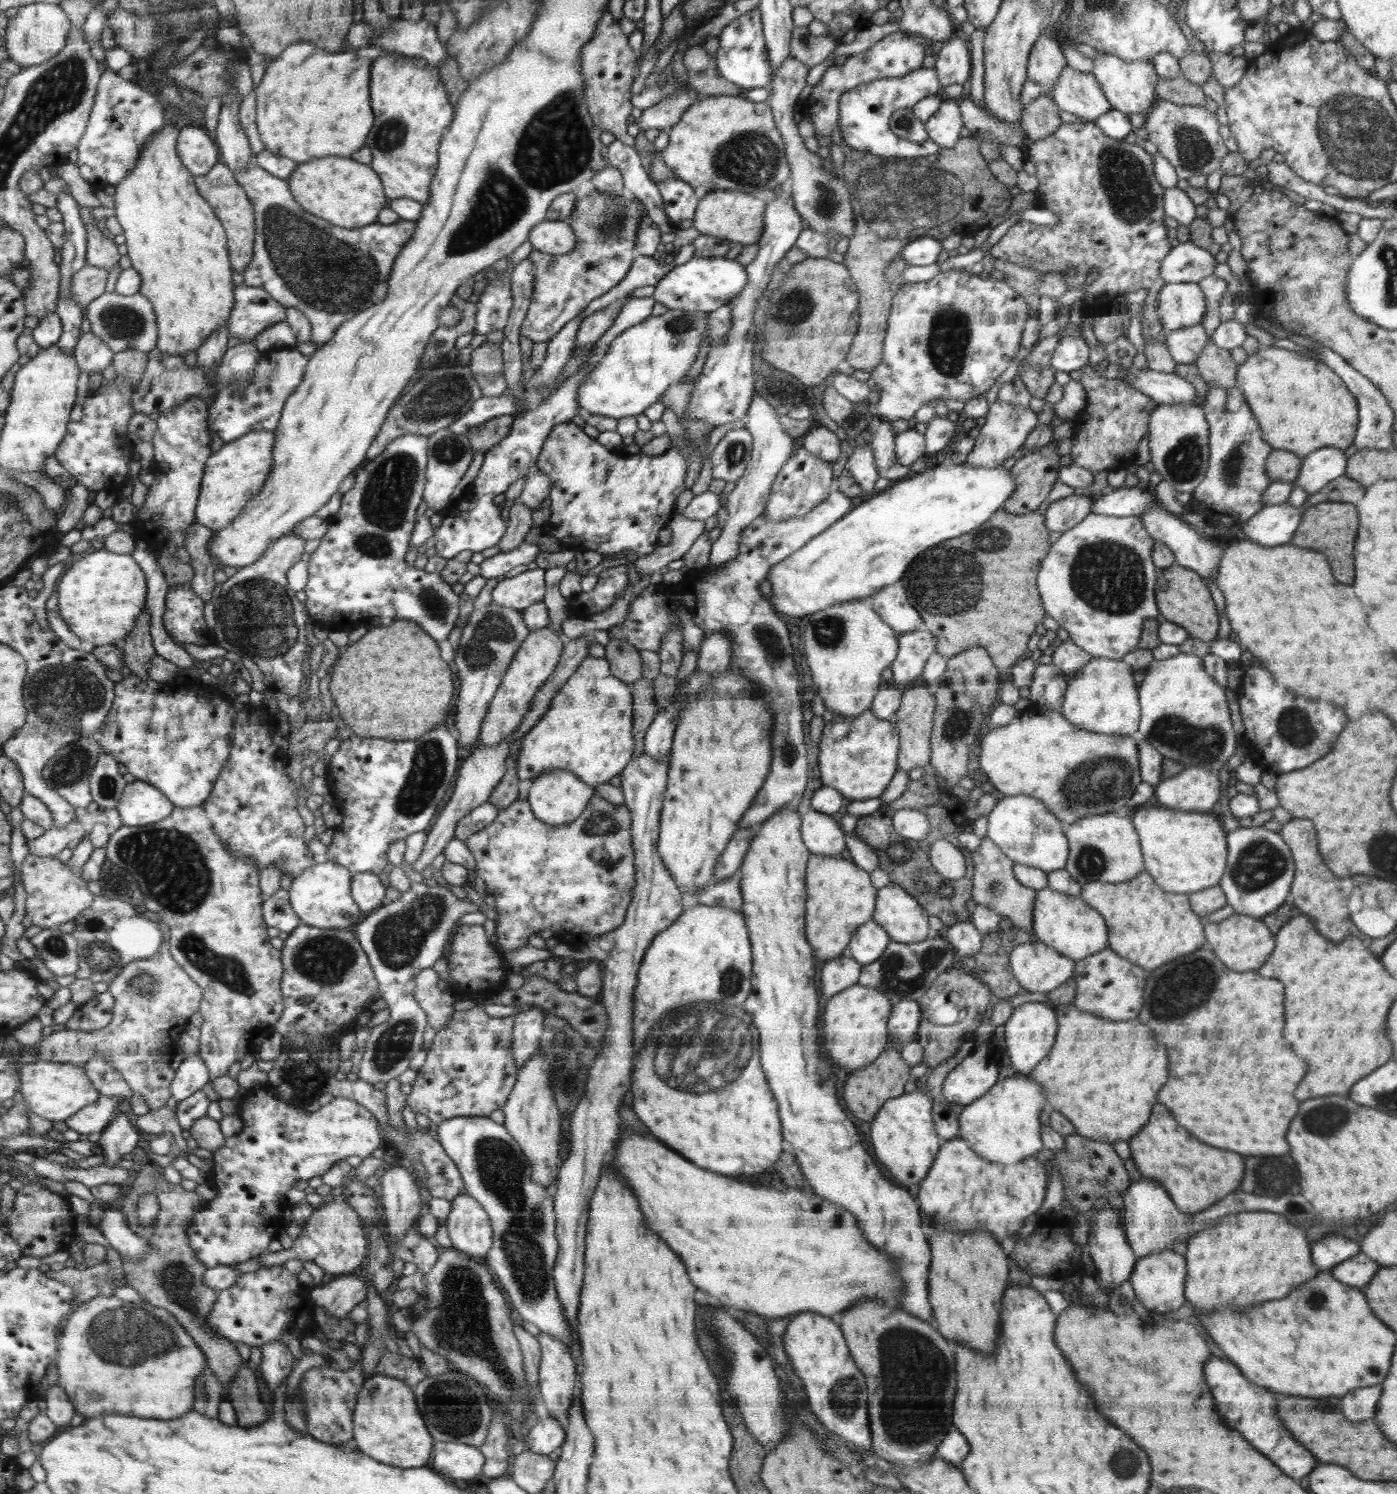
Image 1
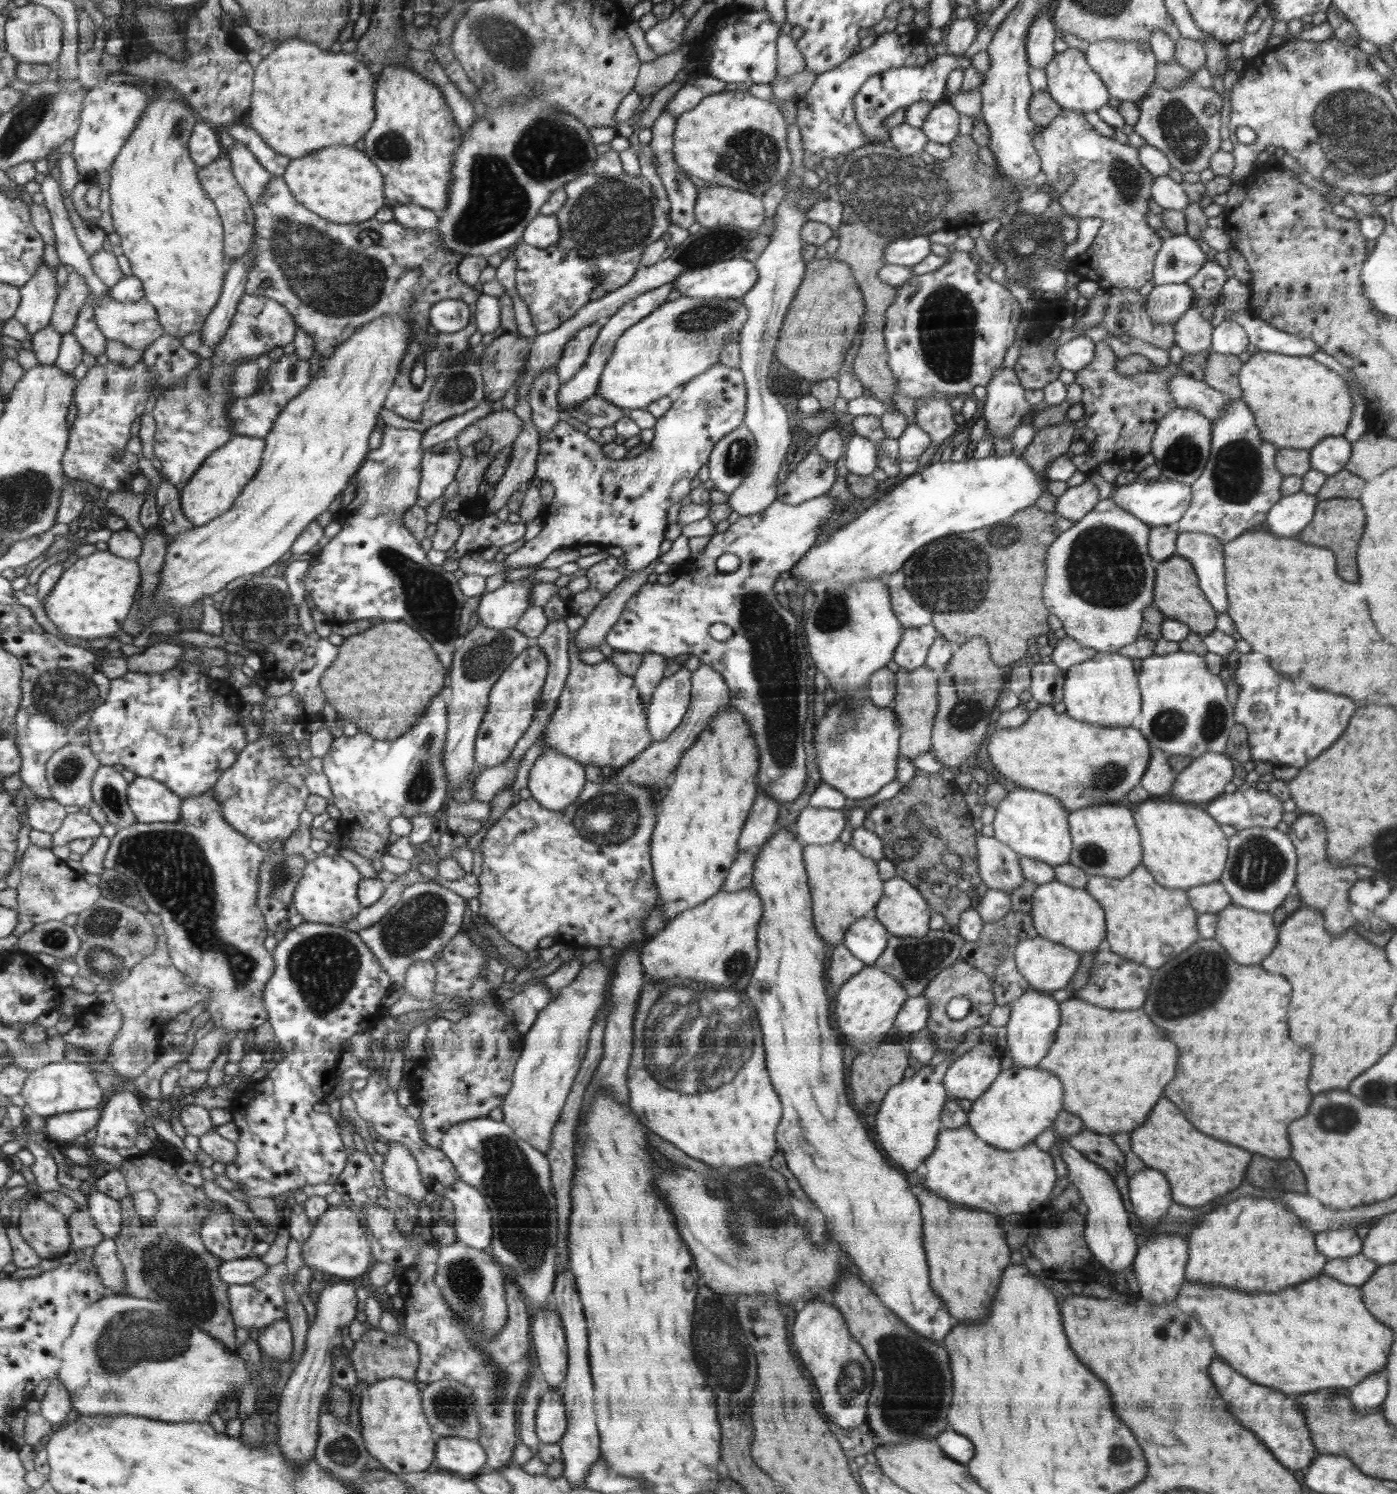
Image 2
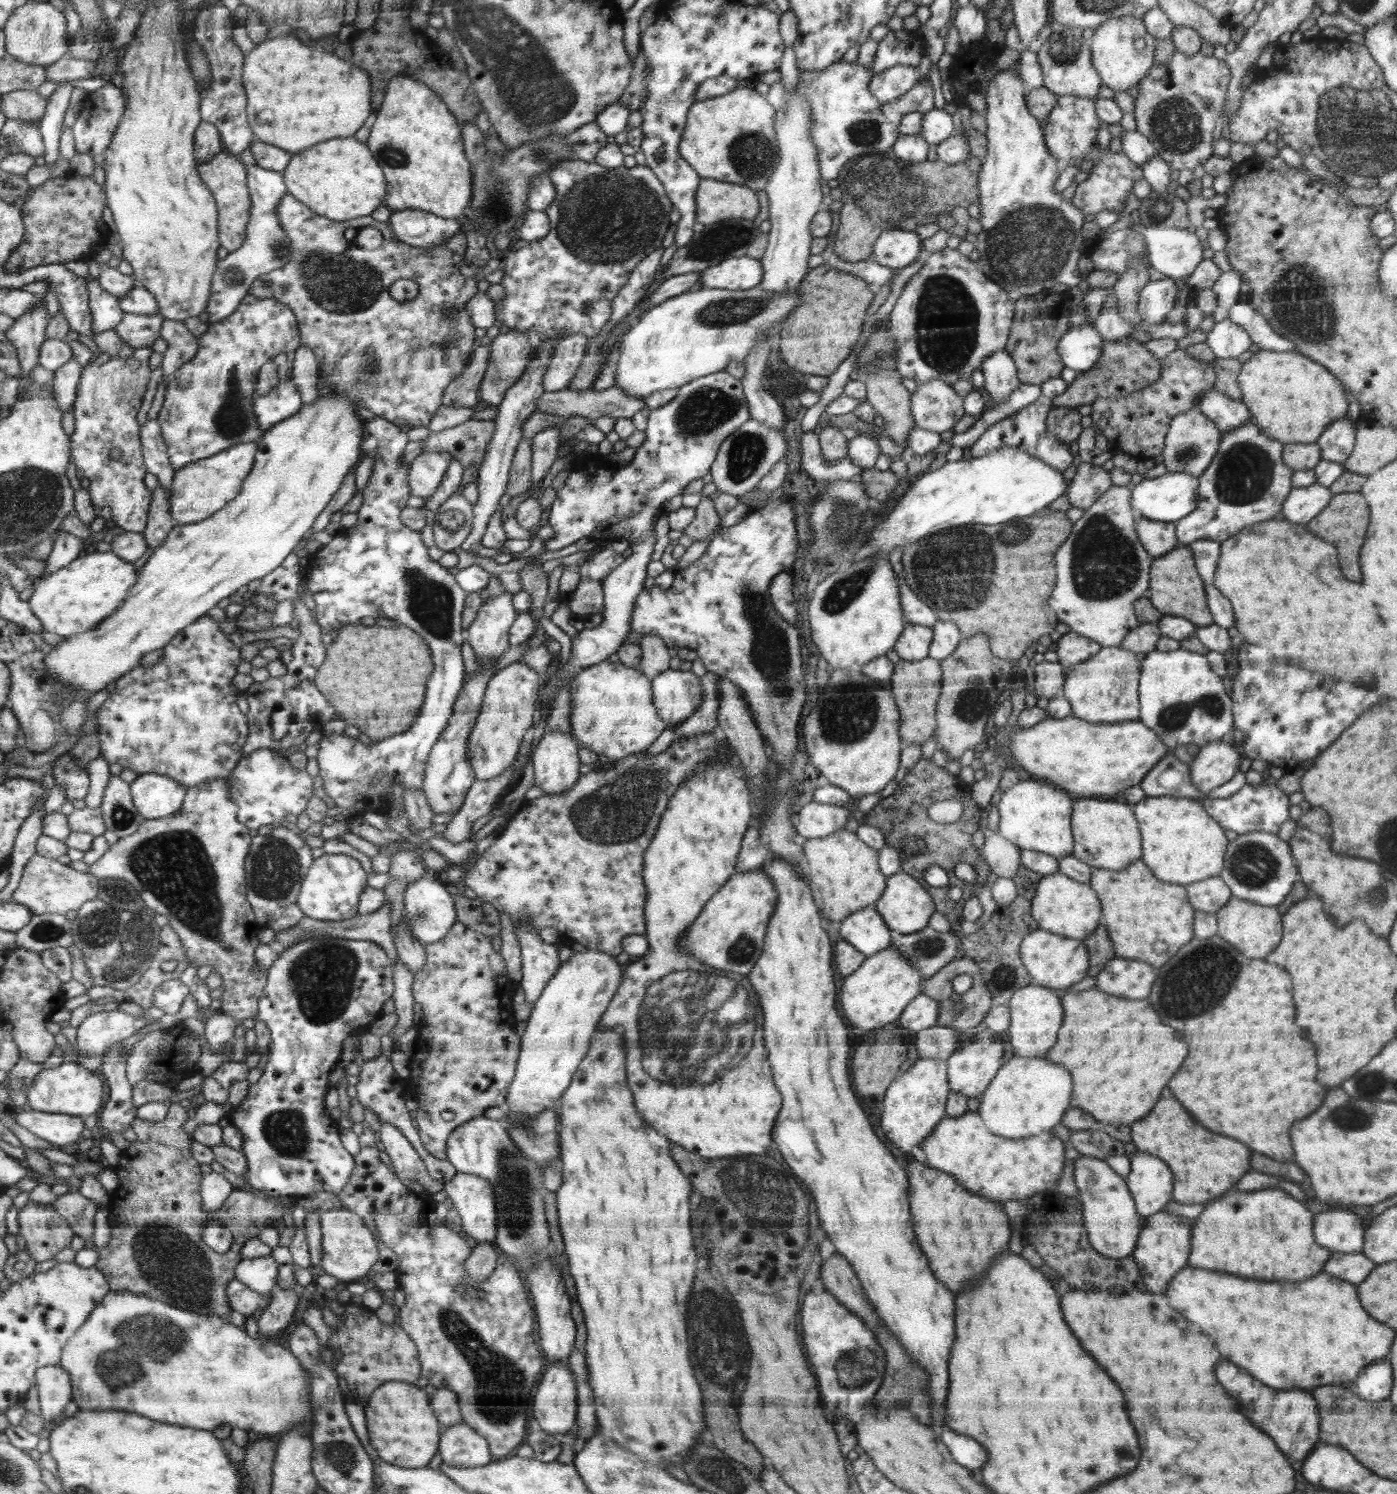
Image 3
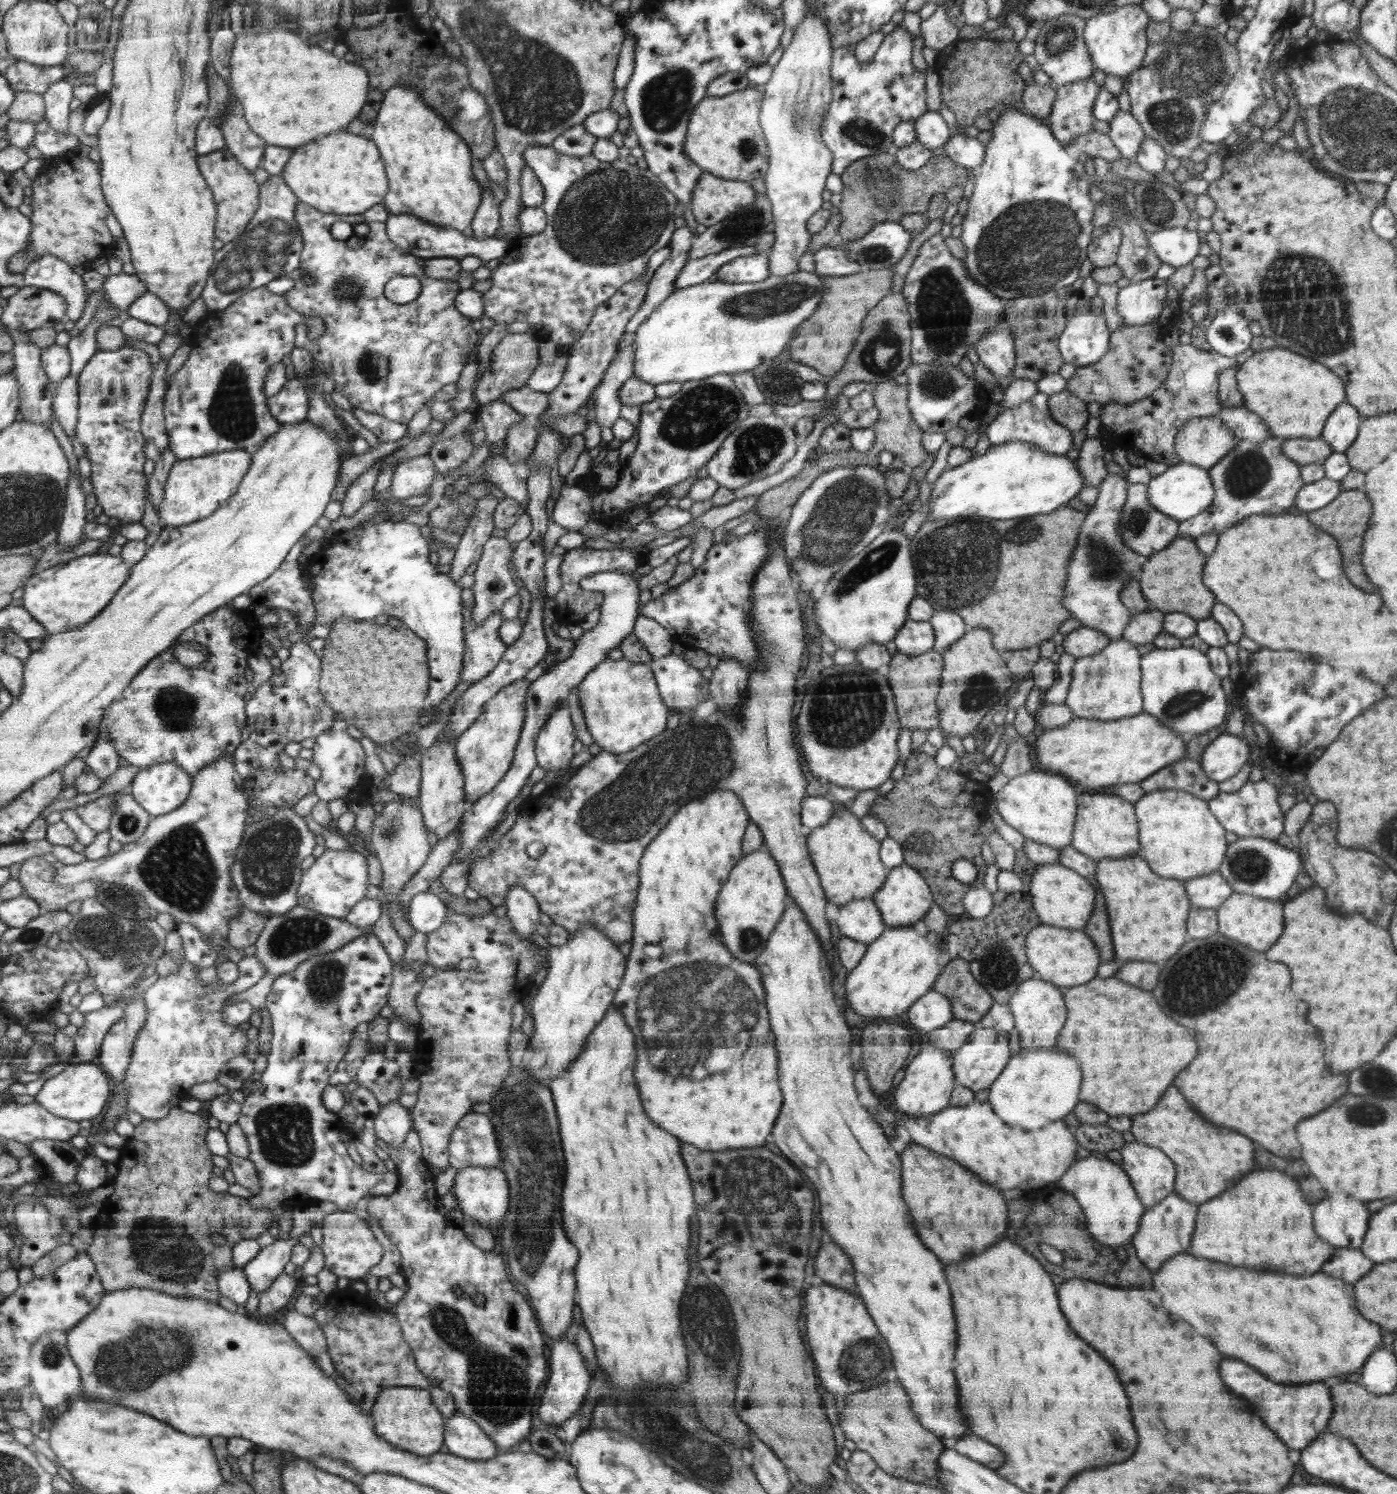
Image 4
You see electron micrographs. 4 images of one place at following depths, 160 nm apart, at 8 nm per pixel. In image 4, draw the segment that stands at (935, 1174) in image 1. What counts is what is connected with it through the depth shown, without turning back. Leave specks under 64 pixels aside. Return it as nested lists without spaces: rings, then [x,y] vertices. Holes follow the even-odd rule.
[[[878,1096],[879,1106],[892,1111],[892,1125],[904,1126],[914,1143],[929,1147],[938,1154],[954,1159],[1001,1192],[1017,1188],[1029,1190],[1056,1184],[1074,1163],[1080,1148],[1063,1119],[1055,1120],[1040,1130],[1026,1130],[1006,1124],[990,1103],[972,1101],[964,1107],[950,1107],[930,1116],[912,1118],[901,1114],[890,1098]]]

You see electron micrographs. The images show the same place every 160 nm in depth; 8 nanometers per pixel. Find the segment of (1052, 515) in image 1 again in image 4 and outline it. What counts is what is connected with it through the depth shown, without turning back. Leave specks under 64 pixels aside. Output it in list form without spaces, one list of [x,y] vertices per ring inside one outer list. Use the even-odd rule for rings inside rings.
[[[1101,436],[1088,438],[1083,442],[1076,460],[1078,470],[1083,474],[1085,486],[1099,487],[1109,475],[1106,471],[1104,453],[1106,443]],[[1105,446],[1105,447],[1104,447]]]

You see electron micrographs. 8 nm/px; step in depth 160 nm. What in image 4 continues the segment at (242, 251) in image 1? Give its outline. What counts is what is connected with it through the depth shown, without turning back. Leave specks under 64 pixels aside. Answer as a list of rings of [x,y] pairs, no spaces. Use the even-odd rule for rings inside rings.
[[[227,149],[218,150],[208,155],[198,155],[197,164],[208,188],[213,193],[214,201],[218,204],[218,240],[232,242],[236,240],[246,228],[248,222],[260,206],[261,188],[255,182],[255,176],[237,162],[233,152]]]

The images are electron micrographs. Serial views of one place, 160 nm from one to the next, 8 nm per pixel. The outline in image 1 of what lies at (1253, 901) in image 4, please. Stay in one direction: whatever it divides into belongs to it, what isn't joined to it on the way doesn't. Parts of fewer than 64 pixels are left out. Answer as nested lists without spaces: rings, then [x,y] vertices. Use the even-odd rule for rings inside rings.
[[[1234,913],[1230,918],[1222,922],[1208,923],[1203,925],[1204,938],[1212,952],[1228,968],[1246,972],[1248,970],[1258,970],[1270,956],[1270,952],[1275,949],[1275,935],[1258,917],[1246,916],[1245,914]]]

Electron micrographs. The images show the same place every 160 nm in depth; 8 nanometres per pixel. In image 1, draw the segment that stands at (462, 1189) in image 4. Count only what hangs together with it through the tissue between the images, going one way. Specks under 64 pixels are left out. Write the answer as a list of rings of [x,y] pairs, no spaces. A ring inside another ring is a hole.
[[[461,1194],[451,1200],[451,1212],[445,1225],[453,1248],[465,1252],[472,1258],[485,1259],[488,1256],[493,1244],[493,1227],[488,1212],[472,1195]]]

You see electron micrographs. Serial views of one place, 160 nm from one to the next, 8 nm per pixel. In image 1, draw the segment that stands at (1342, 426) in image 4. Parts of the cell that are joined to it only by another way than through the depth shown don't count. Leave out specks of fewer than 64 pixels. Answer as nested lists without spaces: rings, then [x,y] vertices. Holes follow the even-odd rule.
[[[1324,446],[1303,458],[1293,486],[1303,488],[1309,495],[1322,490],[1330,481],[1345,474],[1346,454],[1335,446]]]

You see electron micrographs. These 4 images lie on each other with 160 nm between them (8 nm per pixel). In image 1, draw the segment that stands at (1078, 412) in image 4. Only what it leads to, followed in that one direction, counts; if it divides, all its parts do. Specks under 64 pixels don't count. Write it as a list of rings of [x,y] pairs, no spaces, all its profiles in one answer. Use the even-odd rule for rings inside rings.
[[[1053,439],[1046,446],[1026,453],[1026,455],[1015,462],[1015,465],[1009,470],[1015,489],[1012,496],[1008,497],[1008,500],[1001,506],[1002,510],[1010,514],[1028,514],[1033,510],[1037,510],[1038,506],[1046,500],[1048,493],[1052,490],[1052,486],[1057,481],[1060,466],[1065,461],[1057,453],[1057,442],[1061,441]]]

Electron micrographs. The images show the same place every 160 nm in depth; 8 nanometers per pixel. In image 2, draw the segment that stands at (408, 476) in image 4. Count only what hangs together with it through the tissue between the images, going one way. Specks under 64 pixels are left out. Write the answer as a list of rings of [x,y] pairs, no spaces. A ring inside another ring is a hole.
[[[445,440],[425,450],[421,462],[420,496],[426,502],[442,497],[461,464],[461,447],[457,440]]]

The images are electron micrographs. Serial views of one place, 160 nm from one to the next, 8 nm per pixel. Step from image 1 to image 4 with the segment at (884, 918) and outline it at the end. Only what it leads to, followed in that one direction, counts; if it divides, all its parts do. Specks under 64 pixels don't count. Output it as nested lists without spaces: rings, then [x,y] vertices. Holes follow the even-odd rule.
[[[904,862],[888,872],[888,880],[872,896],[874,902],[891,927],[913,926],[932,906],[931,887],[916,867]]]

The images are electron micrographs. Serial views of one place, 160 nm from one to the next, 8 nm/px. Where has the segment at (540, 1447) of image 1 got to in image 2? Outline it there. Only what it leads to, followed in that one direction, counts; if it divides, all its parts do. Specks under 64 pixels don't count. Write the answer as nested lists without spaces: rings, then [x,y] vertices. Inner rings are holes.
[[[562,1389],[542,1391],[535,1418],[535,1433],[539,1442],[554,1444],[568,1432],[568,1415]]]

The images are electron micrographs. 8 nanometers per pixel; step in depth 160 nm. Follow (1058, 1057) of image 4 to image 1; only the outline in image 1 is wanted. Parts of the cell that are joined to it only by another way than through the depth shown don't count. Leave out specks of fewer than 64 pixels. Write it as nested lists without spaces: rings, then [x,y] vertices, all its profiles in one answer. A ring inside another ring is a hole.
[[[1016,1073],[1011,1078],[998,1080],[997,1085],[993,1087],[984,1096],[977,1098],[977,1101],[967,1105],[959,1115],[959,1137],[966,1138],[970,1146],[974,1146],[982,1158],[988,1158],[990,1162],[1002,1164],[1014,1164],[1030,1156],[1036,1156],[1042,1150],[1040,1113],[1048,1108],[1045,1094],[1042,1091],[1042,1085],[1030,1076]]]

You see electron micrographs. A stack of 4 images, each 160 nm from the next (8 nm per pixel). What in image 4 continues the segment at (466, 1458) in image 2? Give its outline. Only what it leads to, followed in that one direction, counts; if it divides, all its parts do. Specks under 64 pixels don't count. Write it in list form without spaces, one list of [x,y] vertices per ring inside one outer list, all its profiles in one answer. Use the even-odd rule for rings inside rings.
[[[454,1413],[446,1425],[445,1452],[462,1458],[490,1460],[498,1455],[498,1446],[468,1415]]]

